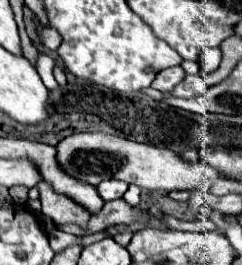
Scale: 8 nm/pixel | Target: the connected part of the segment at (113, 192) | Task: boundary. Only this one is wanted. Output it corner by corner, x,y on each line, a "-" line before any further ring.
103,180
99,186
97,186
97,192
99,196
109,202
109,200
117,200
125,194
127,190
127,184
125,182
119,182
119,180

